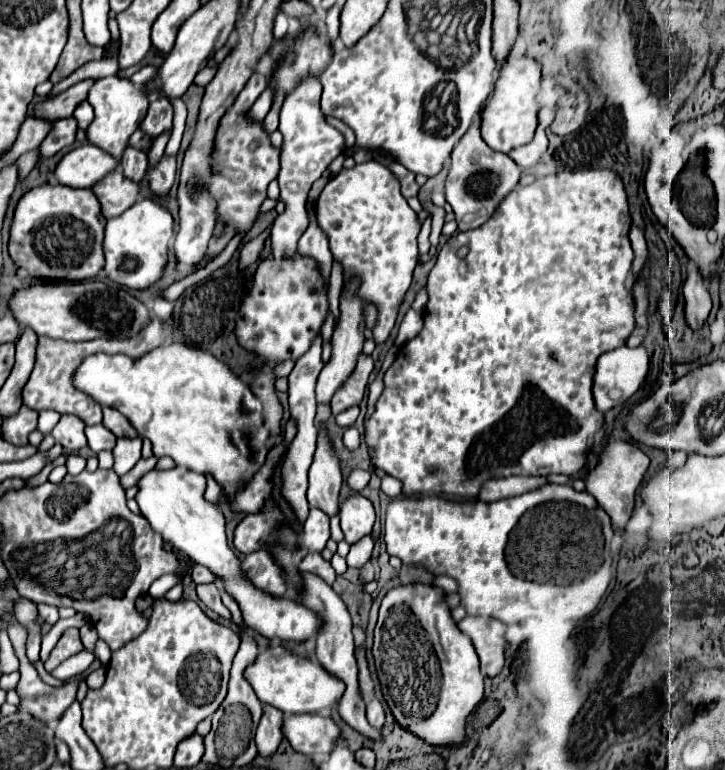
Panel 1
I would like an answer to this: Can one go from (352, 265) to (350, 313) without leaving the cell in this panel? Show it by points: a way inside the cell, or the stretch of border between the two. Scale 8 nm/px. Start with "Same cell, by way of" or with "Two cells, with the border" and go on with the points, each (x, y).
Two cells, with the border (345, 285), (350, 279), (358, 279), (358, 286), (356, 291), (357, 296), (367, 304)

